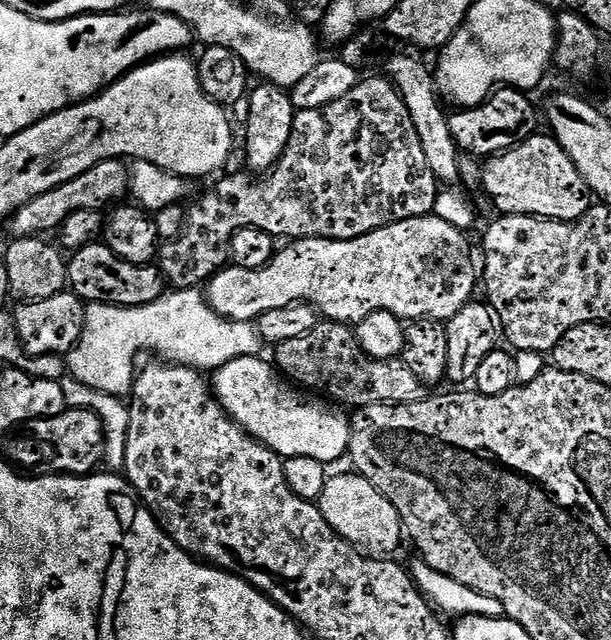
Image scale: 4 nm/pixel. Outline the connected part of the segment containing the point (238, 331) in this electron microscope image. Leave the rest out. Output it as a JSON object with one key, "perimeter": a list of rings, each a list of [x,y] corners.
{"perimeter":[[[197,288],[179,289],[166,291],[164,296],[156,300],[151,304],[144,304],[143,306],[135,306],[134,308],[120,308],[114,304],[89,304],[85,310],[85,325],[81,331],[81,336],[77,340],[77,344],[74,345],[73,351],[68,353],[67,356],[67,368],[71,373],[72,379],[77,380],[81,384],[91,386],[95,390],[105,392],[109,396],[116,396],[118,398],[125,398],[133,391],[133,381],[135,379],[135,368],[133,372],[133,359],[136,358],[137,352],[158,352],[162,356],[162,361],[168,362],[173,366],[184,366],[194,370],[216,370],[223,367],[227,362],[235,362],[239,358],[244,356],[257,356],[260,353],[260,348],[263,348],[263,341],[261,336],[258,335],[256,327],[252,323],[244,324],[243,322],[235,322],[234,320],[224,320],[222,316],[218,316],[212,308],[209,307],[206,297],[201,296],[200,291]]]}

